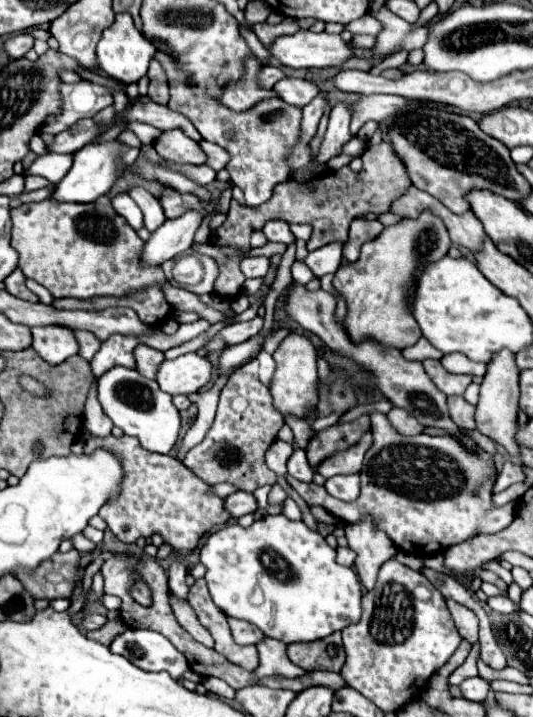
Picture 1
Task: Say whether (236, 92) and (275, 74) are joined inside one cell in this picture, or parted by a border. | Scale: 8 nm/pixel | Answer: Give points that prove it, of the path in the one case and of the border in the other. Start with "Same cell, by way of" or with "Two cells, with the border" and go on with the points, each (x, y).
Two cells, with the border (265, 63), (263, 65), (263, 68), (260, 70), (260, 84), (266, 87), (267, 89), (273, 88)

